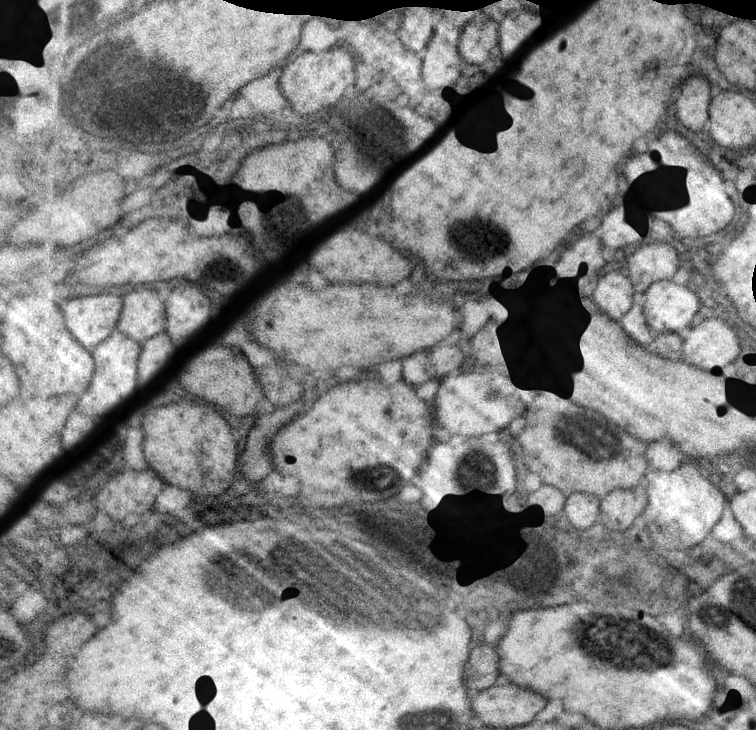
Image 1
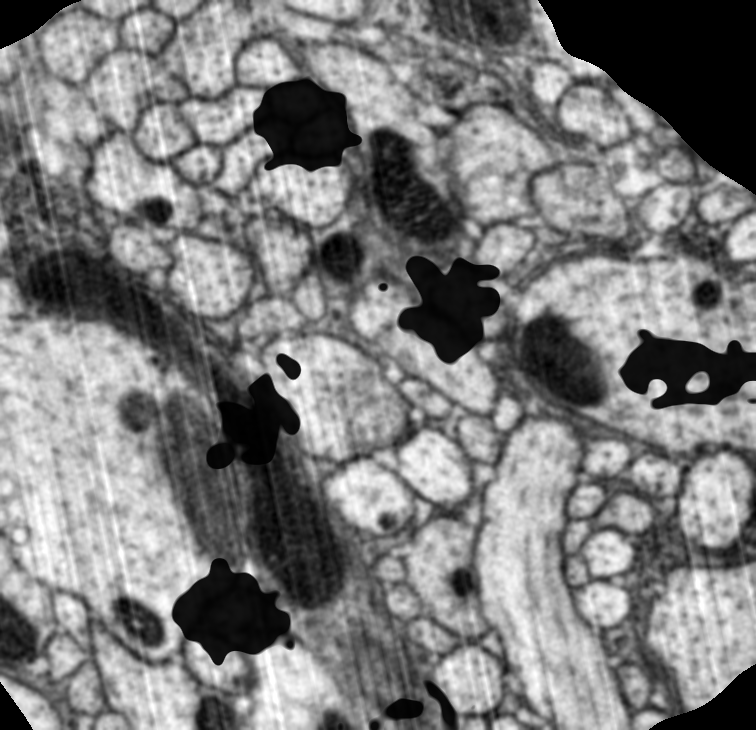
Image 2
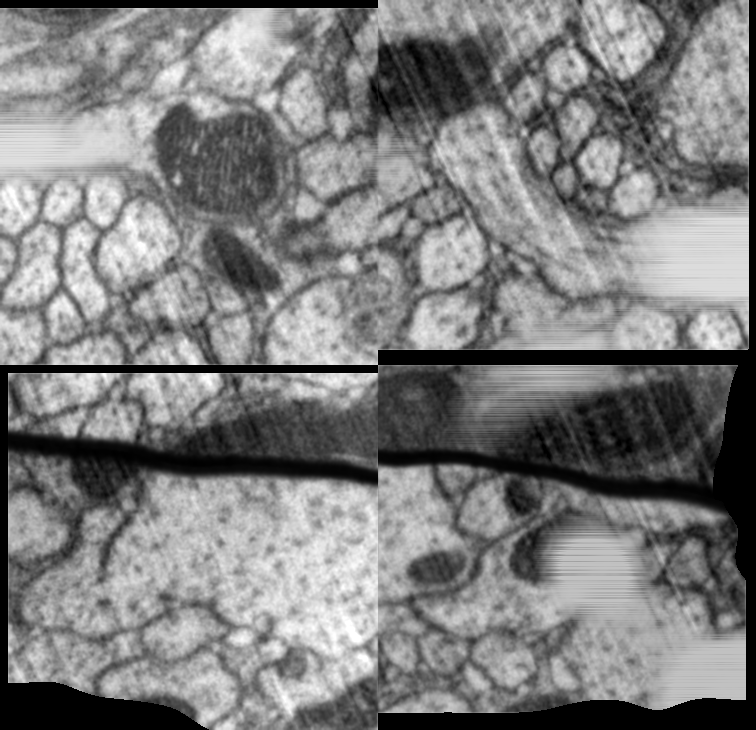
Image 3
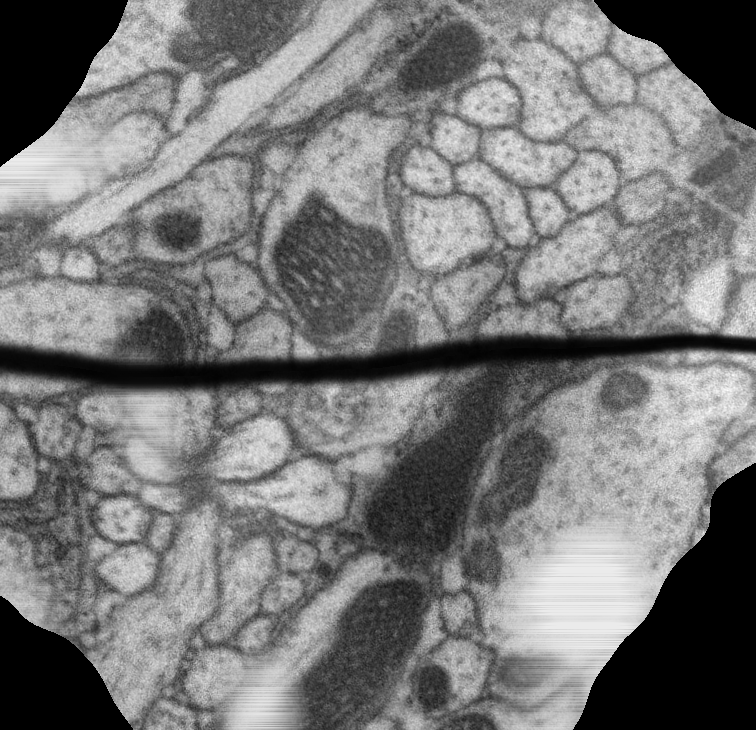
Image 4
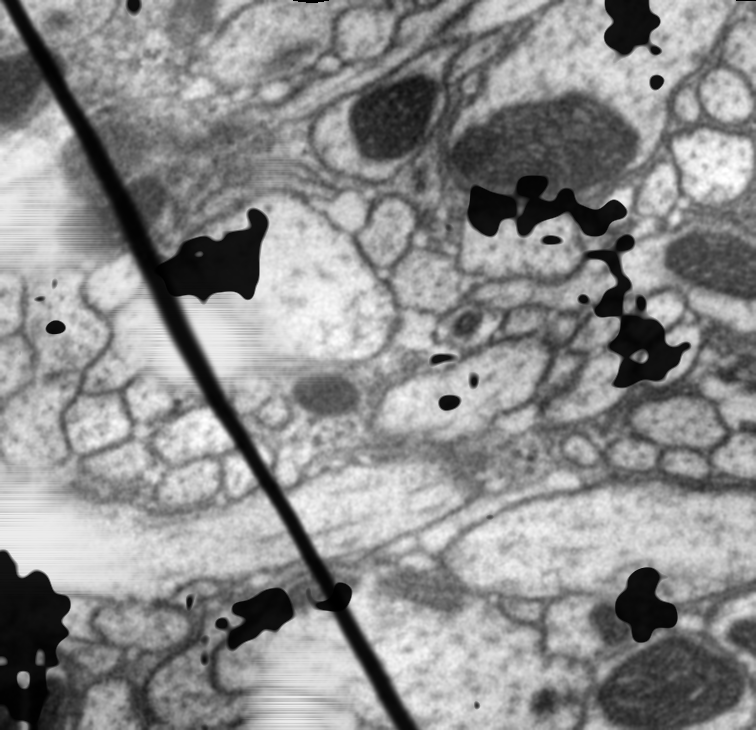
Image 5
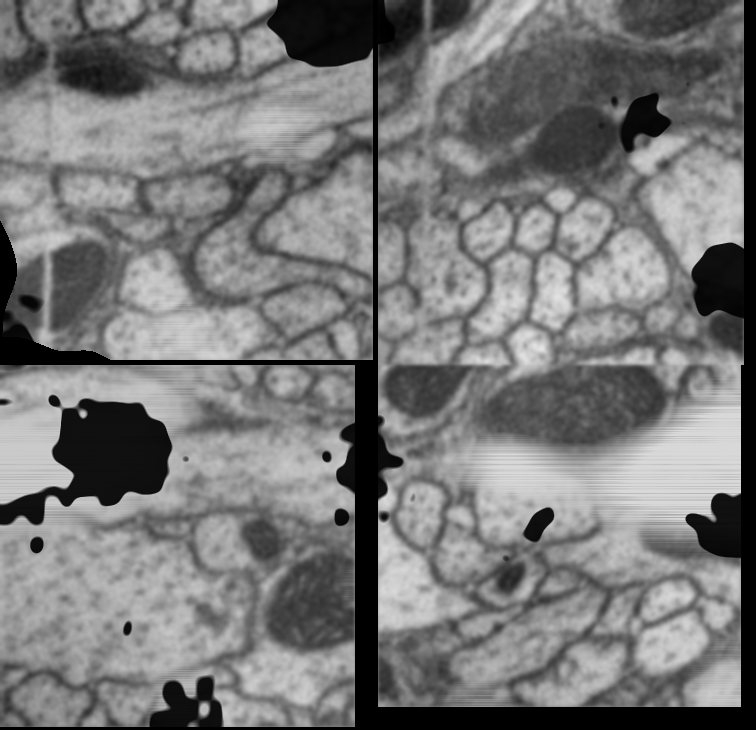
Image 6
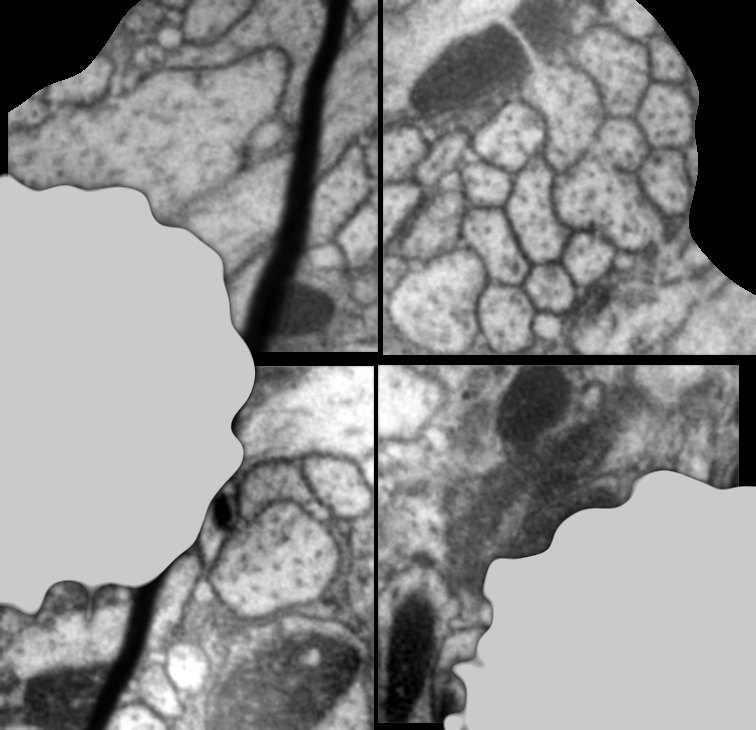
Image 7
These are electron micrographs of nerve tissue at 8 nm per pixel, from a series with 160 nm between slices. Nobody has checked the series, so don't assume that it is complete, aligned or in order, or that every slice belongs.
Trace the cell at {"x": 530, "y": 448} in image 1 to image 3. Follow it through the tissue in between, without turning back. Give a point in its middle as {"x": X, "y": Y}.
{"x": 532, "y": 311}

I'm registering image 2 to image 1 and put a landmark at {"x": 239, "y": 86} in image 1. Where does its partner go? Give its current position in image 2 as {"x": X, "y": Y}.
{"x": 530, "y": 52}

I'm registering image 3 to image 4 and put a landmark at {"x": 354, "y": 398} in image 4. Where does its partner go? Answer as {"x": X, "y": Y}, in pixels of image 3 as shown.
{"x": 374, "y": 321}

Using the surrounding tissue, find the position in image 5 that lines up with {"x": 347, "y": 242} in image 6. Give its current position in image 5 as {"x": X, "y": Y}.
{"x": 336, "y": 666}

